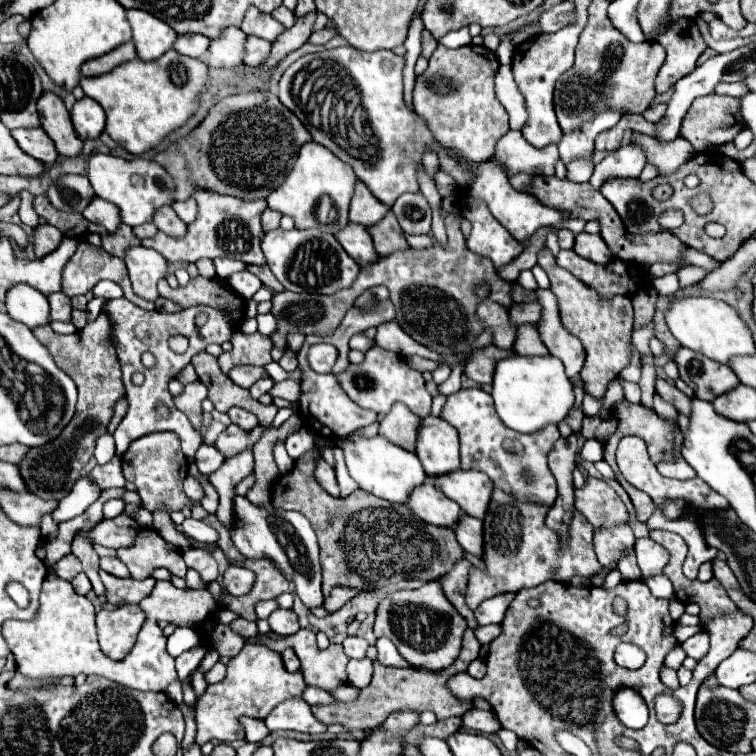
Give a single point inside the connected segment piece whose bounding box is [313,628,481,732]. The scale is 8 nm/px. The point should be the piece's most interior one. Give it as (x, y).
(396, 689)

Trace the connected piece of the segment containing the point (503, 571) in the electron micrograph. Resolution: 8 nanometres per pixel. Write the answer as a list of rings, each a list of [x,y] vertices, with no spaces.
[[[493,490],[489,512],[483,520],[485,524],[485,556],[483,562],[487,570],[471,570],[467,586],[467,604],[477,608],[483,600],[501,594],[501,592],[519,592],[523,588],[533,588],[551,578],[565,582],[569,576],[579,574],[591,578],[595,574],[605,574],[607,568],[599,564],[593,550],[593,532],[591,524],[579,516],[577,510],[569,526],[569,542],[565,548],[559,548],[559,536],[545,526],[545,506],[517,502],[513,496],[503,490]]]

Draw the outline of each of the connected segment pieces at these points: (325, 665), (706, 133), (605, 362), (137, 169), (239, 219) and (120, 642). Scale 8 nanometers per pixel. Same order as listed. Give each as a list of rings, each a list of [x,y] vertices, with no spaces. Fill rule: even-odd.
[[[299,630],[297,634],[283,640],[251,640],[269,646],[271,650],[293,648],[301,660],[303,676],[309,686],[333,692],[339,686],[347,684],[347,662],[349,658],[343,652],[341,644],[331,644],[327,650],[319,650],[315,642],[315,632]]]
[[[733,82],[733,84],[717,84],[715,88],[717,94],[729,94],[729,96],[701,96],[695,98],[685,120],[681,126],[681,136],[687,138],[697,152],[703,152],[707,146],[711,144],[727,144],[731,142],[741,130],[745,130],[745,120],[741,118],[741,96],[745,96],[749,92],[747,84],[743,82]],[[737,96],[737,98],[733,98]]]
[[[549,248],[539,252],[539,266],[547,272],[551,280],[551,292],[557,296],[559,316],[565,330],[577,336],[587,352],[585,366],[581,370],[581,378],[585,382],[585,392],[593,396],[603,396],[609,380],[617,378],[619,372],[631,362],[631,332],[633,332],[633,306],[627,296],[615,296],[611,300],[599,300],[597,292],[583,282],[579,282],[573,274],[559,268],[555,256]]]
[[[95,154],[89,160],[87,176],[91,180],[91,186],[95,188],[95,194],[111,204],[115,204],[121,210],[123,224],[129,226],[141,226],[145,222],[151,222],[155,212],[163,206],[173,206],[175,198],[175,182],[171,180],[171,174],[165,172],[161,164],[155,164],[153,160],[135,158],[135,160],[123,160],[117,156],[107,154]]]
[[[197,190],[193,196],[199,204],[199,216],[193,224],[189,224],[185,238],[171,238],[163,232],[157,232],[153,238],[145,238],[143,246],[153,248],[161,252],[169,262],[197,262],[199,258],[231,258],[241,260],[245,264],[267,264],[263,250],[261,250],[261,214],[267,208],[267,200],[255,200],[255,202],[243,202],[233,196],[219,196],[215,192]]]
[[[126,604],[111,611],[101,610],[97,614],[101,650],[109,658],[121,660],[131,650],[143,622],[145,614],[141,612],[138,604]]]

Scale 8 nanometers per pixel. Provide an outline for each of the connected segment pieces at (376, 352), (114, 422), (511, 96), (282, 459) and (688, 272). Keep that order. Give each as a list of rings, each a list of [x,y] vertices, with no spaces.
[[[373,346],[371,350],[367,350],[363,364],[351,364],[343,374],[339,374],[339,382],[343,390],[349,394],[349,398],[355,400],[355,404],[359,404],[361,408],[373,410],[377,414],[387,414],[395,402],[403,402],[413,414],[421,418],[429,416],[431,394],[425,388],[423,374],[413,370],[395,352]]]
[[[117,400],[115,402],[115,406],[113,406],[113,418],[111,418],[111,422],[109,422],[109,432],[115,432],[115,428],[119,426],[119,422],[121,422],[121,418],[123,418],[123,414],[125,414],[125,408],[127,408],[127,404],[121,404],[121,400]]]
[[[501,66],[497,72],[497,82],[495,82],[495,92],[501,104],[507,108],[509,118],[511,118],[511,128],[521,130],[527,120],[527,110],[525,110],[525,100],[521,92],[515,86],[511,66]]]
[[[280,440],[274,446],[274,459],[281,474],[290,472],[295,464],[285,449],[285,443]]]
[[[687,266],[687,268],[677,270],[675,274],[679,278],[679,286],[691,286],[691,284],[699,282],[707,274],[707,270],[705,268],[697,268],[697,266],[695,268],[693,266]]]

